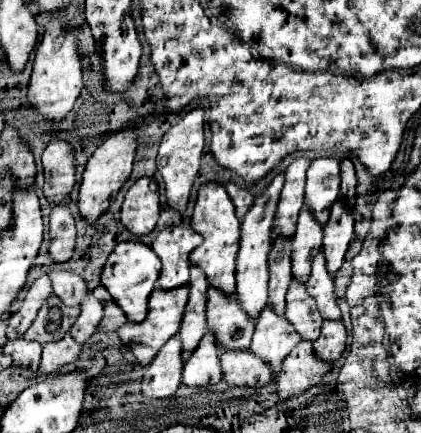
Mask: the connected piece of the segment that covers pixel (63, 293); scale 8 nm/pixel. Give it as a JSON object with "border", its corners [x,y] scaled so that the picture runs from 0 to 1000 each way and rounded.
{"border":[[[121,621],[116,626],[121,654],[126,654],[126,677],[154,700],[154,704],[188,704],[197,695],[197,681],[207,677],[207,654],[192,635],[169,630],[169,626],[145,626],[145,621]]]}

